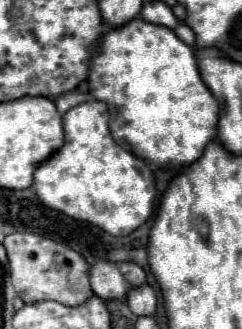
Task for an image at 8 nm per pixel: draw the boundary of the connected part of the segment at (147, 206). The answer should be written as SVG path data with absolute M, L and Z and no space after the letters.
M88 100L64 114L66 144L34 172L34 188L42 204L74 220L90 222L112 236L128 236L152 214L156 196L148 164L124 150L110 134L108 108Z

